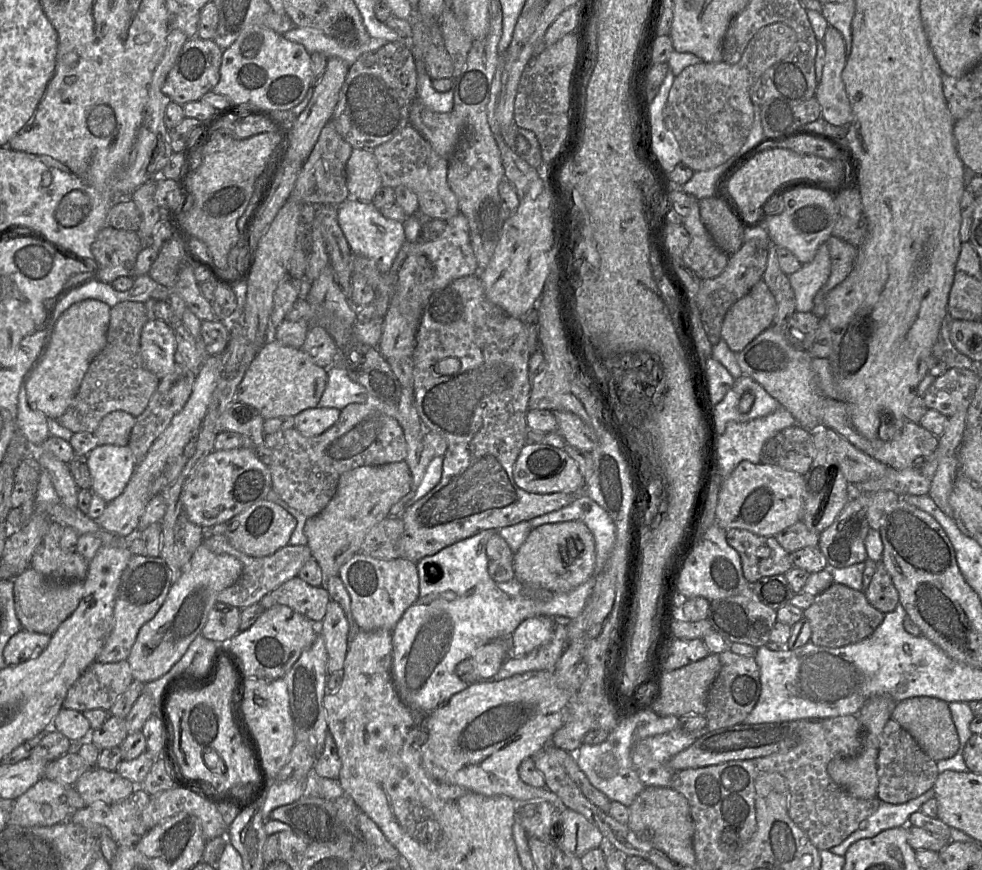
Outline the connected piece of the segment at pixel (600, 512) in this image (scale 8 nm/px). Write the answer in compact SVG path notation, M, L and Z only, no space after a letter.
M584 492L568 506L533 518L529 533L543 524L580 521L595 539L596 562L594 577L602 570L616 539L616 527L610 515Z

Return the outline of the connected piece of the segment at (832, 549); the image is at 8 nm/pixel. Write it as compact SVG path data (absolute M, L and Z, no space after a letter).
M852 495L834 522L819 534L818 547L825 556L828 566L845 568L868 559L865 548L865 538L870 530L867 520L868 502L868 495Z

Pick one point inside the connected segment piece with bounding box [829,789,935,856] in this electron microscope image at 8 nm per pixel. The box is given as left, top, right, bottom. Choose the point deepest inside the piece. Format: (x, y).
(887, 816)

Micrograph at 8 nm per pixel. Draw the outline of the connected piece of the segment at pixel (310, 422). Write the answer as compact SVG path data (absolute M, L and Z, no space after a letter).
M316 407L306 409L294 417L294 427L306 437L324 433L339 419L340 410L336 408Z

